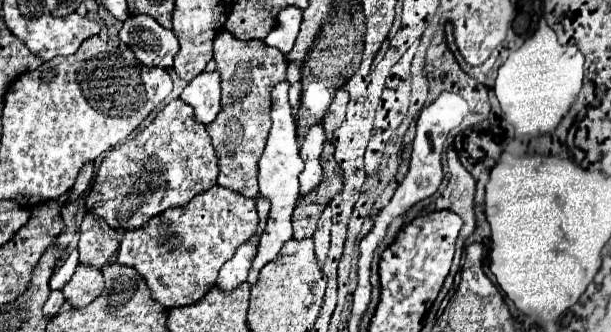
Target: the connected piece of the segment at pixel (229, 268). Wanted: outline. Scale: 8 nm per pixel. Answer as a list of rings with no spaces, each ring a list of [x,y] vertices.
[[[244,241],[232,259],[228,259],[218,275],[218,287],[224,291],[232,291],[236,285],[246,281],[248,269],[256,257],[256,245],[252,241]]]

